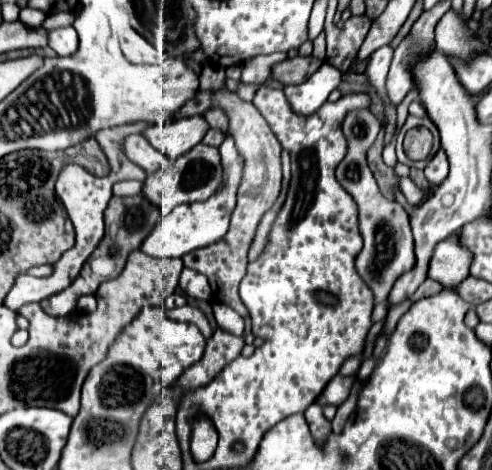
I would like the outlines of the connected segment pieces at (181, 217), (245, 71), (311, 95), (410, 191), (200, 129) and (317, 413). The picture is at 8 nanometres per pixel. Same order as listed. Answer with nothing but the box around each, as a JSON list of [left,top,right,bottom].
[[140,134,243,258],[242,52,286,84],[284,62,340,116],[400,178,424,206],[144,116,208,160],[304,402,332,446]]

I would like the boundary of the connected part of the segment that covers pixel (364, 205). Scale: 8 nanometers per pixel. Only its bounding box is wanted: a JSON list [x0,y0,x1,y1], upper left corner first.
[336,112,416,320]

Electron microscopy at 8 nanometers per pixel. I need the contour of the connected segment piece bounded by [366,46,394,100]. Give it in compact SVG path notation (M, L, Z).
M382 46L378 48L376 52L372 52L370 56L370 64L368 64L368 70L366 70L366 76L370 78L370 84L378 90L378 94L382 98L388 100L386 96L386 88L384 88L384 82L386 82L386 74L388 74L388 68L390 68L390 62L392 62L392 46Z

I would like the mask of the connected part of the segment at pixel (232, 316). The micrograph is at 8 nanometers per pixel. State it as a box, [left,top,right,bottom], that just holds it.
[214,302,244,336]

